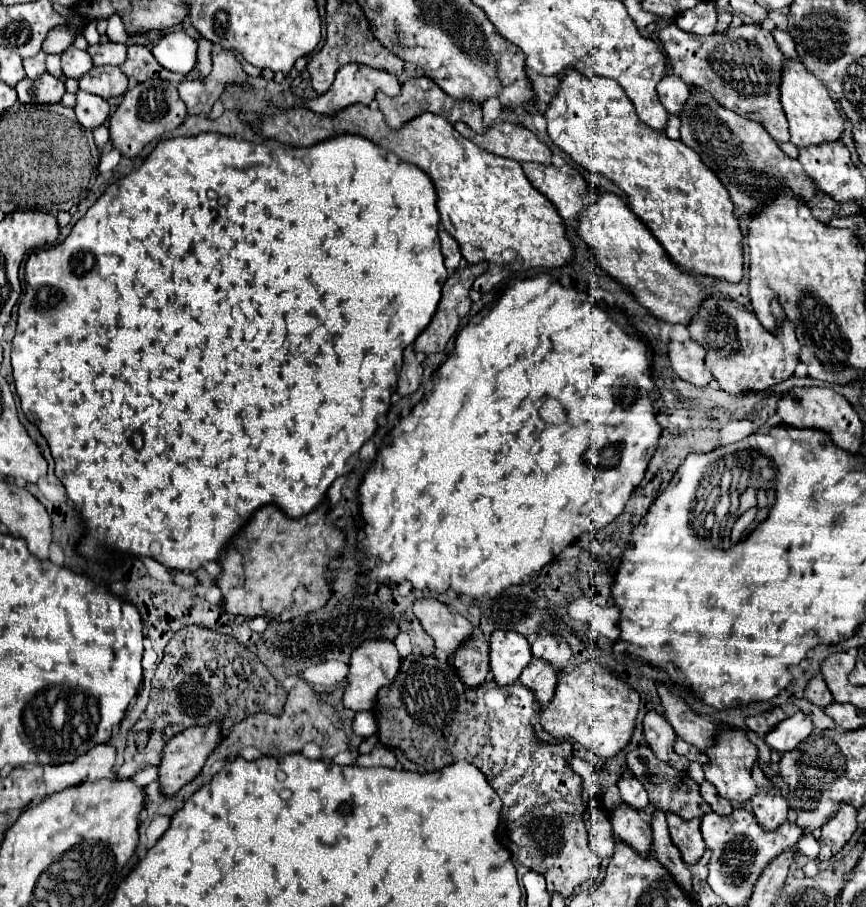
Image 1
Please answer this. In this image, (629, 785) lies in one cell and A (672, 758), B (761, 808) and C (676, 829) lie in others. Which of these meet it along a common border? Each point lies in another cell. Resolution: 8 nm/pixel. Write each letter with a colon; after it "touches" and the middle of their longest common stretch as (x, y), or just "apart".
A: apart
B: apart
C: apart

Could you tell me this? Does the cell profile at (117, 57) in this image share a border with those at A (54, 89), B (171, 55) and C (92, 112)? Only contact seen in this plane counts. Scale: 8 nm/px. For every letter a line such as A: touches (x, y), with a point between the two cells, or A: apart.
A: apart
B: apart
C: apart

